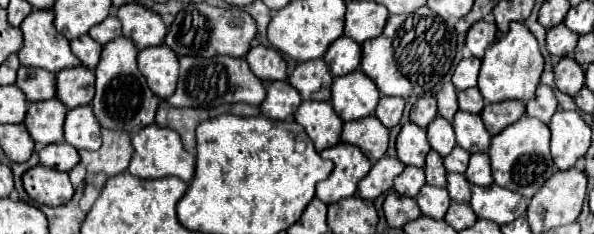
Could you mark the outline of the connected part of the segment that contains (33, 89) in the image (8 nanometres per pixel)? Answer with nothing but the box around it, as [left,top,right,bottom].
[16,67,56,101]

